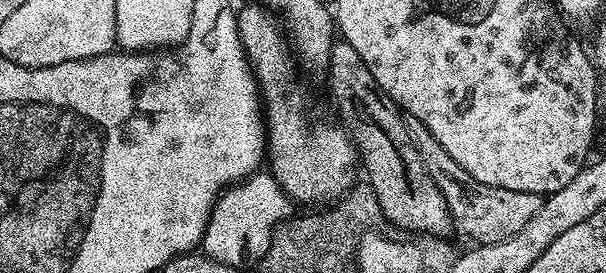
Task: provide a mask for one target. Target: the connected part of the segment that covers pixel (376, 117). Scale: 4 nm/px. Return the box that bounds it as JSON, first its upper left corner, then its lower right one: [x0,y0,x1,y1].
[325,38,455,238]

